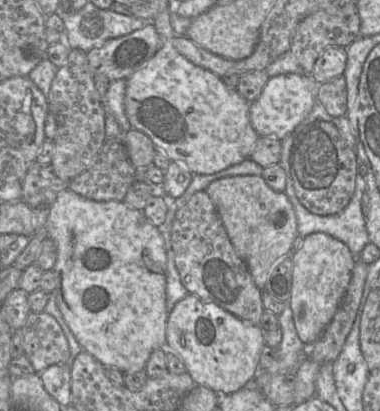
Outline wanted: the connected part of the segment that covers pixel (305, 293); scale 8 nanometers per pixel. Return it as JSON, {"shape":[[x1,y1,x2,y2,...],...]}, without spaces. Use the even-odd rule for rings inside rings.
{"shape":[[322,232,302,238,300,246,291,253,291,259,292,289,287,303,300,340,311,345,323,333,342,303,358,259,343,242]]}

